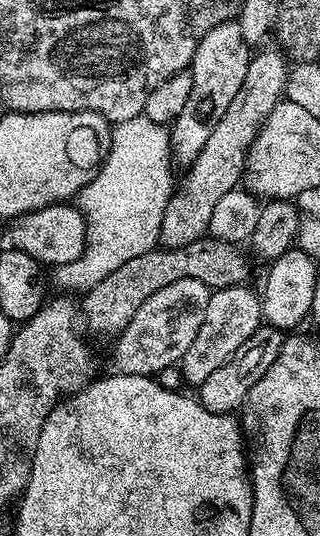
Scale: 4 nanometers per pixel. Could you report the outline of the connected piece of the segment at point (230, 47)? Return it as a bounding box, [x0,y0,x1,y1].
[171,20,251,156]

